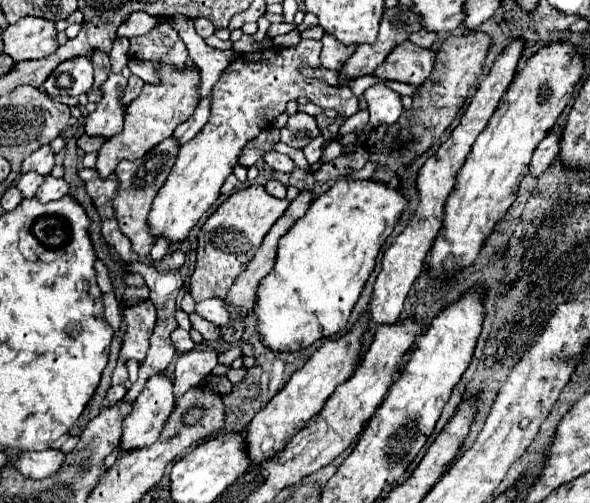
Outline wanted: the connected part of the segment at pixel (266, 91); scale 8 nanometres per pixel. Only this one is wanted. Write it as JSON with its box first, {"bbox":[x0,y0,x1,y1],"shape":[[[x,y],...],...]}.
{"bbox":[148,40,358,242],"shape":[[[302,40],[290,48],[272,46],[262,52],[240,54],[234,62],[230,62],[212,88],[210,120],[190,142],[182,144],[174,168],[152,204],[148,222],[152,224],[154,236],[164,234],[170,242],[184,240],[218,200],[224,180],[234,174],[234,166],[238,164],[242,148],[262,130],[270,128],[286,110],[290,100],[306,96],[312,104],[334,110],[342,118],[350,118],[358,112],[358,98],[348,86],[330,86],[324,80],[304,76],[302,68],[306,66],[322,68],[320,40]]]}

